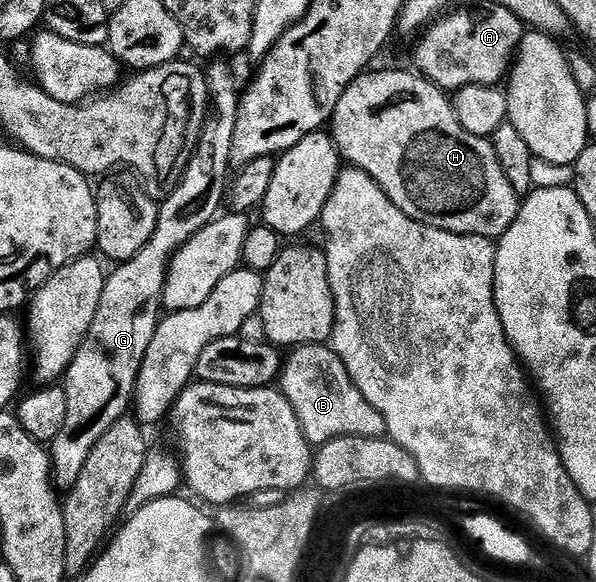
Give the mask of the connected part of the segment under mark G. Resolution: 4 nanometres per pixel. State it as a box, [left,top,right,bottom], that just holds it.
[48,64,240,490]

